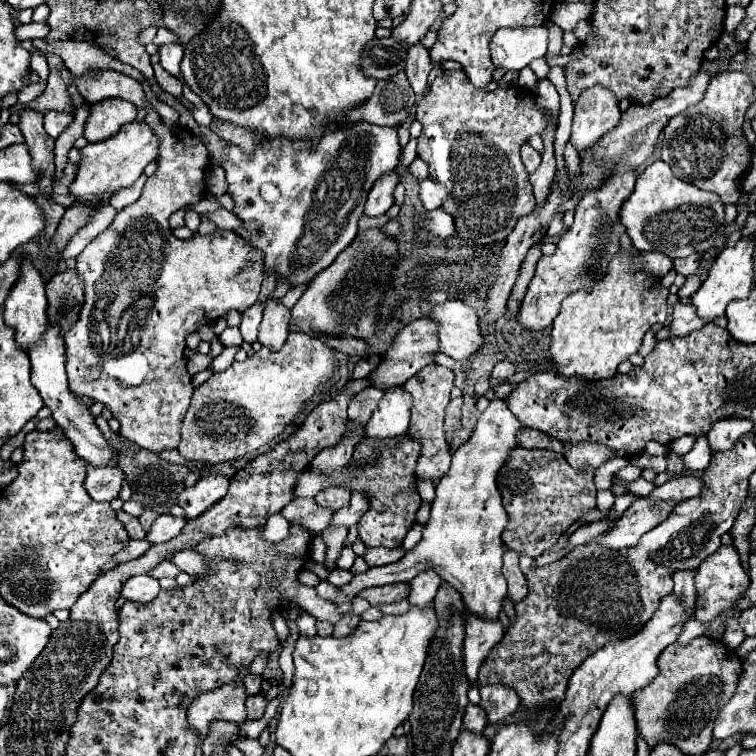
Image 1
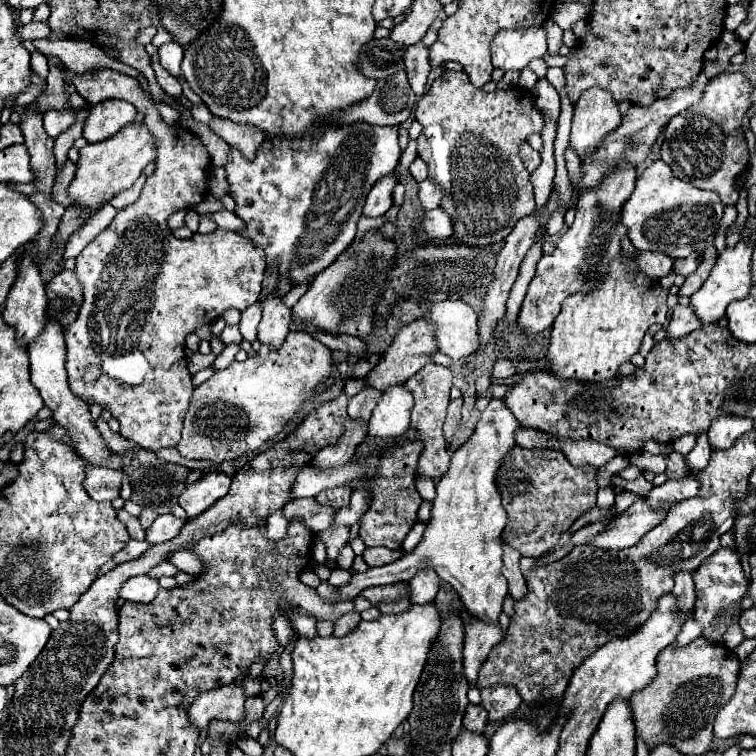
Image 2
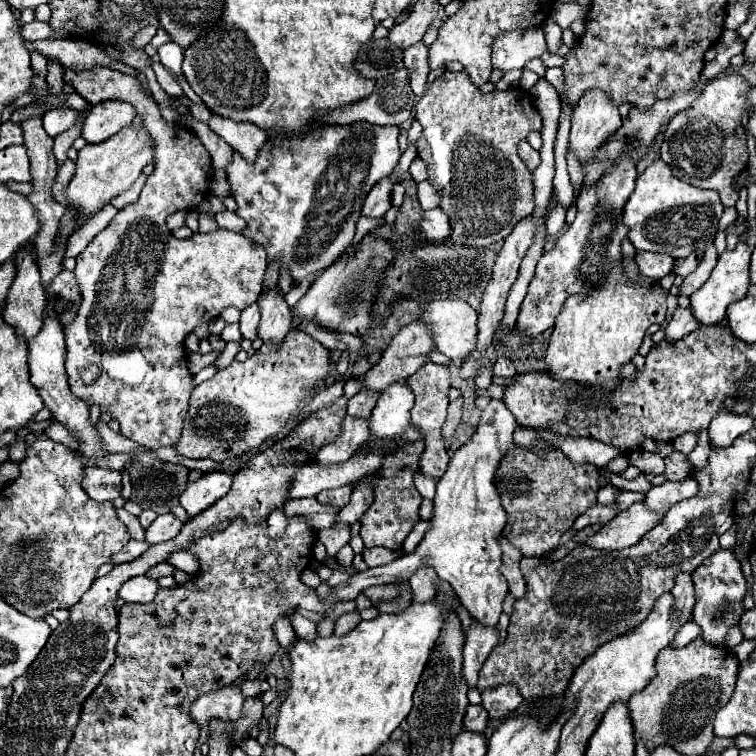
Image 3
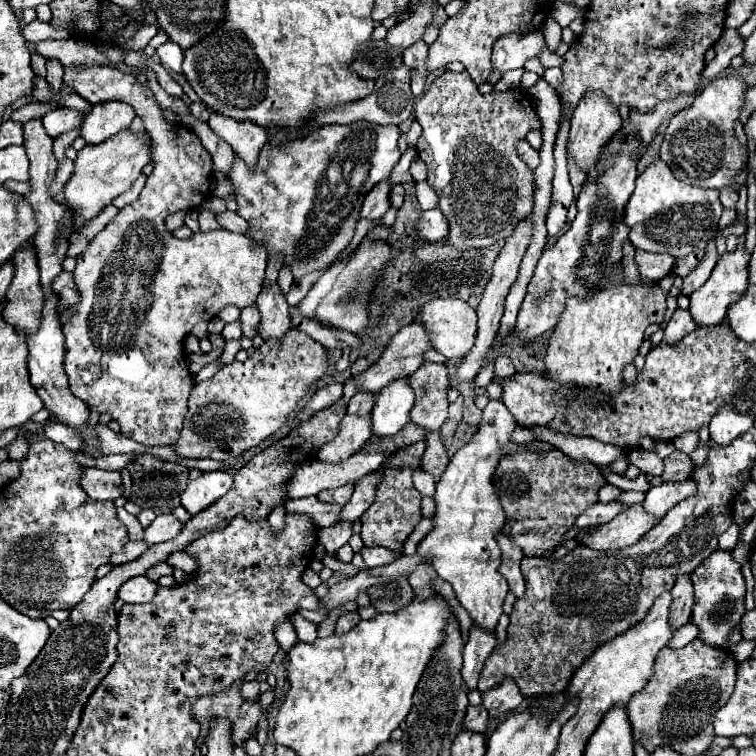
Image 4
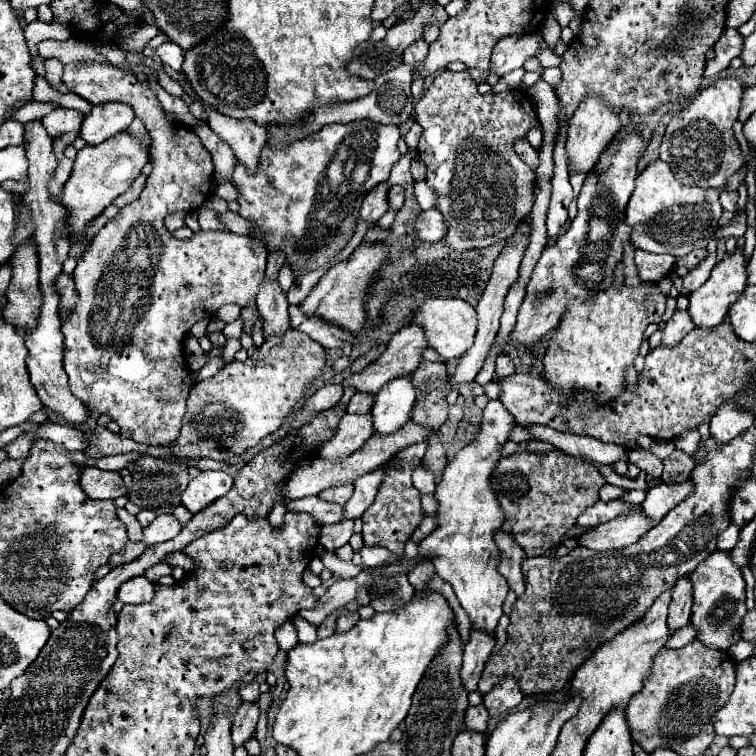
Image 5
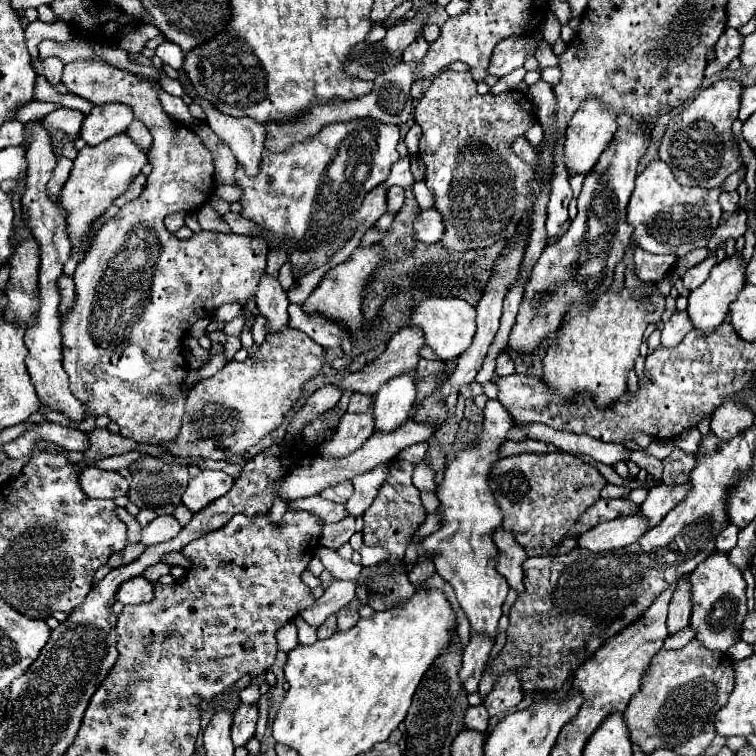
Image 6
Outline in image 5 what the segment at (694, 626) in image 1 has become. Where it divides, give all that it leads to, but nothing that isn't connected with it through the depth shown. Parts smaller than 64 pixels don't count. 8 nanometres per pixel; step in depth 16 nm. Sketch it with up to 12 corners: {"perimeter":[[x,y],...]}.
{"perimeter":[[692,624],[668,638],[666,648],[684,648],[696,636]]}

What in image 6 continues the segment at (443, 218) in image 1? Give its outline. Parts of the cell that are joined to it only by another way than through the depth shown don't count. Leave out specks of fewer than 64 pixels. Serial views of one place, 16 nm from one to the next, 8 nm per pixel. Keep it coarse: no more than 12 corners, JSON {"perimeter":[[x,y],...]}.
{"perimeter":[[430,208],[414,220],[414,240],[434,244],[444,234],[442,216]]}

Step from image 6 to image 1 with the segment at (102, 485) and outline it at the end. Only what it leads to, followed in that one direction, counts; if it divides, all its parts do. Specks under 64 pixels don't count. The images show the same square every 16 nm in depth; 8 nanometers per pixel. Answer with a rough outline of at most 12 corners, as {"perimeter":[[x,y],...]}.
{"perimeter":[[86,468],[84,488],[96,502],[118,498],[120,468]]}

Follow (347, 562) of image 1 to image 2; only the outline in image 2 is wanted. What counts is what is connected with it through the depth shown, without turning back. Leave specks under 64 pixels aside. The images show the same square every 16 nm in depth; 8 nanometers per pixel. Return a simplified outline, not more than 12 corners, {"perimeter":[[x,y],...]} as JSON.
{"perimeter":[[347,544],[340,550],[336,563],[351,568],[356,555]]}

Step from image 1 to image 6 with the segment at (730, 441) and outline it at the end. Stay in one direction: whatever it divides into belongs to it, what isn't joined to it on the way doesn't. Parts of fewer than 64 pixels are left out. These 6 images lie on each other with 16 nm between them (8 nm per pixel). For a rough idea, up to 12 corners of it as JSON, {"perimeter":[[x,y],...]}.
{"perimeter":[[728,398],[716,408],[710,430],[720,440],[750,428],[754,412]]}

